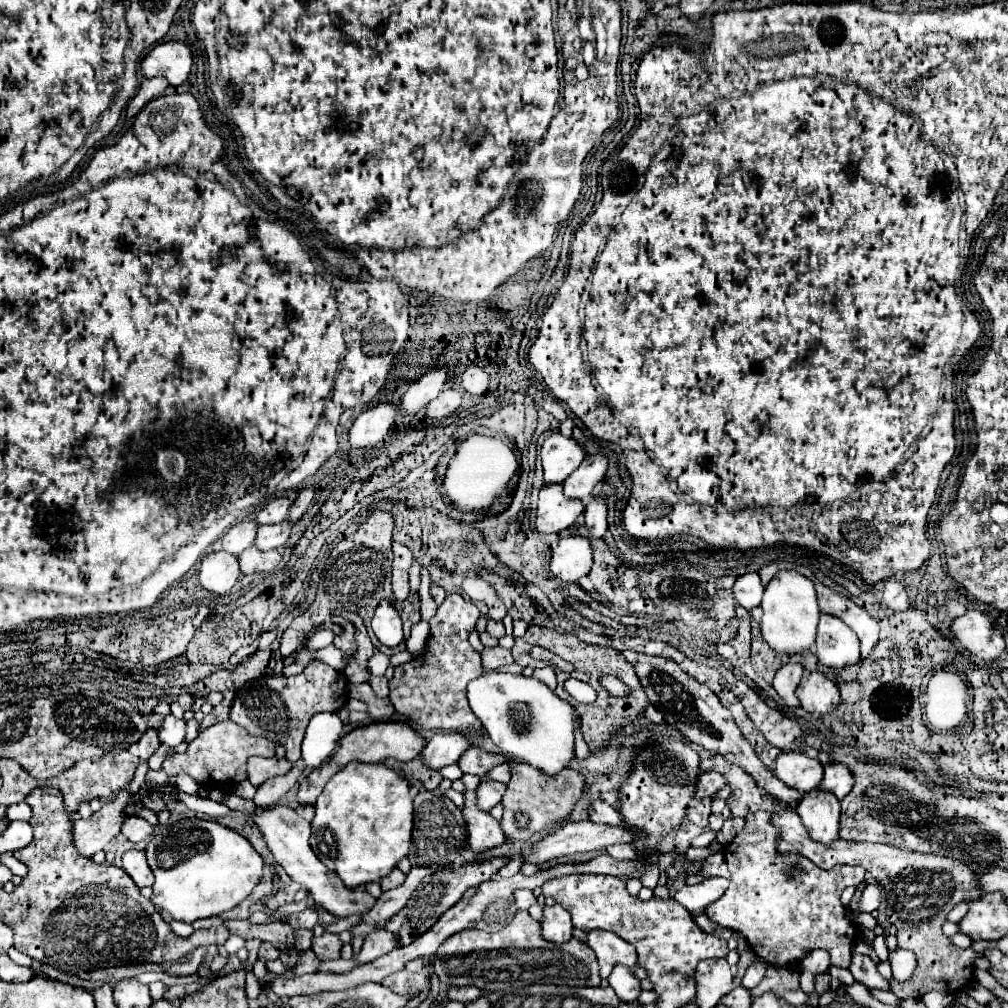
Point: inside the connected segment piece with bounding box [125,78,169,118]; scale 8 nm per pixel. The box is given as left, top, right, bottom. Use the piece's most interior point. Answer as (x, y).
(154, 87)

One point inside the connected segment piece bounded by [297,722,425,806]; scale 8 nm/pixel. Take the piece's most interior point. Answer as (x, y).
(376, 742)

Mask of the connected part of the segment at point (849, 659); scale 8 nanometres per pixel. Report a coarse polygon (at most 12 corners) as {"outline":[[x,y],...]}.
{"outline":[[821,614],[815,656],[831,670],[861,664],[859,638]]}

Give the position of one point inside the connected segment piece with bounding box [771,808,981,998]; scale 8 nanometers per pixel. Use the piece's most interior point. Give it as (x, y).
(923, 888)

